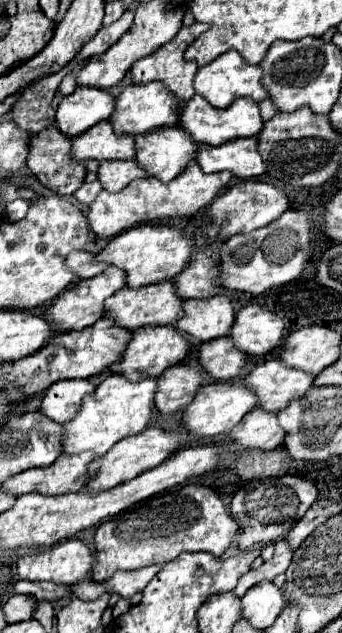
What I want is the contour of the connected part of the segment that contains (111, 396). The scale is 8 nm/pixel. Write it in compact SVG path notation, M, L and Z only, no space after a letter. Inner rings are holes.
M111 373L103 383L97 385L95 393L85 397L83 399L83 405L81 405L81 413L65 423L65 453L67 455L75 455L75 453L83 453L83 451L95 451L99 457L105 455L119 439L123 437L129 437L129 435L137 435L141 433L149 419L151 419L151 413L153 413L153 399L155 399L155 393L157 393L157 377L139 377L137 381L129 381L125 375L119 375L119 373Z

